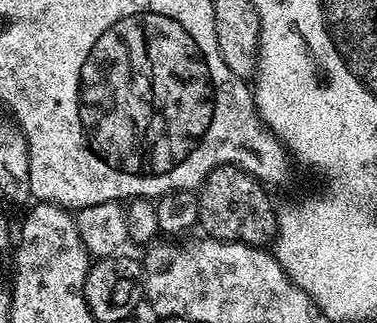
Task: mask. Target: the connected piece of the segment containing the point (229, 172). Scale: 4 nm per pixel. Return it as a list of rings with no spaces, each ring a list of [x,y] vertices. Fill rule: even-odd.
[[[235,164],[218,166],[204,179],[198,189],[198,214],[200,215],[198,224],[201,229],[204,227],[203,235],[213,240],[232,240],[236,244],[271,245],[276,239],[278,208],[275,203],[272,205],[268,192],[269,189],[261,184],[255,176],[245,172],[242,168],[237,168]]]

